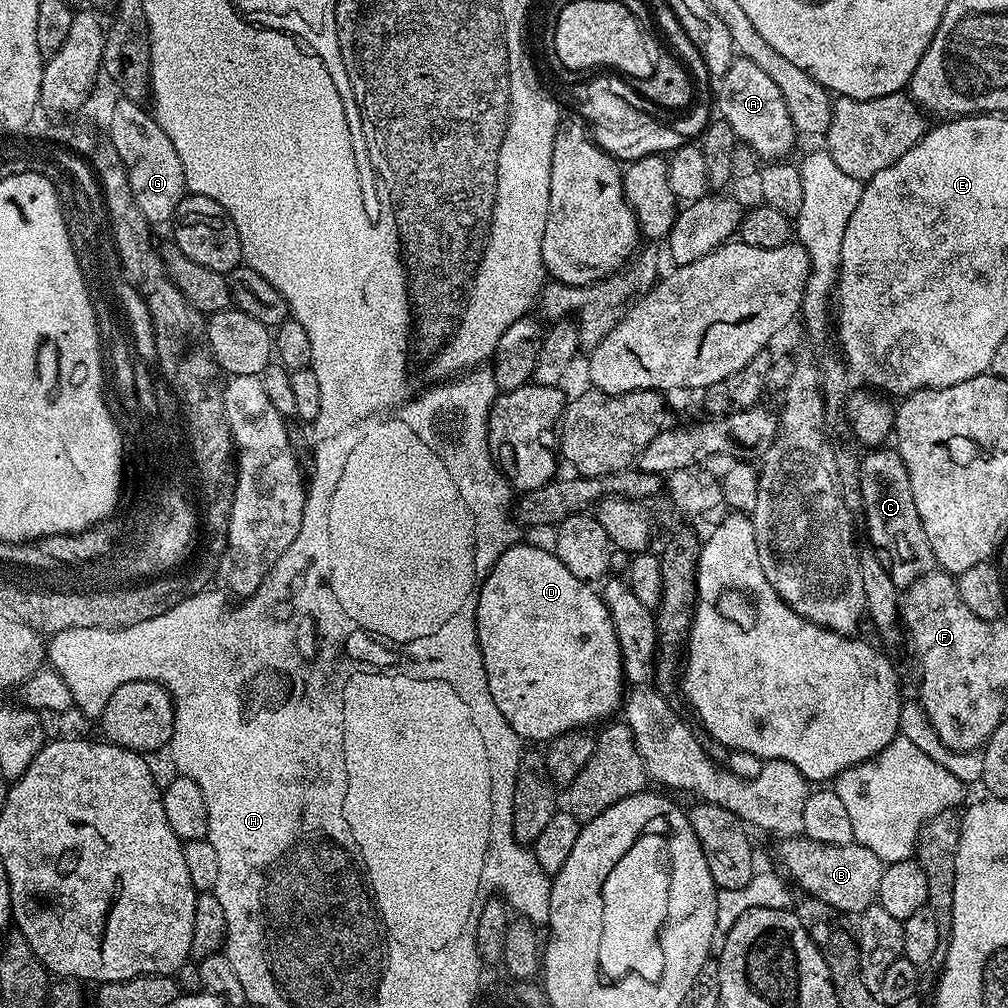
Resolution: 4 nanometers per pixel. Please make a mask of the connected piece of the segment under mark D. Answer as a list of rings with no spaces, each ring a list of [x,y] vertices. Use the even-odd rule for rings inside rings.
[[[513,543],[512,547],[505,550],[502,558],[494,562],[492,569],[488,571],[487,578],[482,582],[479,592],[476,593],[476,633],[480,639],[480,649],[484,659],[486,670],[486,682],[490,686],[490,694],[494,697],[494,706],[502,710],[502,718],[510,722],[510,726],[520,736],[521,741],[541,740],[547,742],[560,736],[564,732],[583,729],[585,726],[592,726],[595,720],[604,722],[609,719],[612,711],[619,709],[622,704],[622,697],[626,692],[626,681],[620,651],[618,650],[618,634],[614,634],[614,622],[604,605],[604,597],[599,591],[596,592],[591,583],[574,578],[566,566],[562,566],[560,559],[556,557],[555,551],[539,548],[536,544]]]

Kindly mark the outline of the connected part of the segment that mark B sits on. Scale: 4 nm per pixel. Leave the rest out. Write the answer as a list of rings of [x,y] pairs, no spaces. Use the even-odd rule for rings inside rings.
[[[803,834],[781,839],[779,843],[780,860],[785,868],[783,871],[799,891],[821,899],[840,914],[859,914],[865,912],[871,904],[877,903],[878,886],[882,883],[886,867],[877,849],[875,852],[859,842],[830,846],[826,842],[814,842]]]

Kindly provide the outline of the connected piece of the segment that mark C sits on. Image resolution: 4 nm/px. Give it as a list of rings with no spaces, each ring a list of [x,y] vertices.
[[[876,446],[865,451],[860,462],[860,474],[864,519],[866,527],[868,526],[872,534],[871,547],[879,553],[880,560],[896,587],[906,590],[913,582],[921,580],[927,572],[937,567],[934,550],[930,550],[930,542],[926,538],[926,530],[922,530],[922,518],[918,518],[918,506],[914,506],[914,490],[910,490],[910,474],[906,474],[906,466],[899,451],[892,449],[891,452],[888,446]]]

